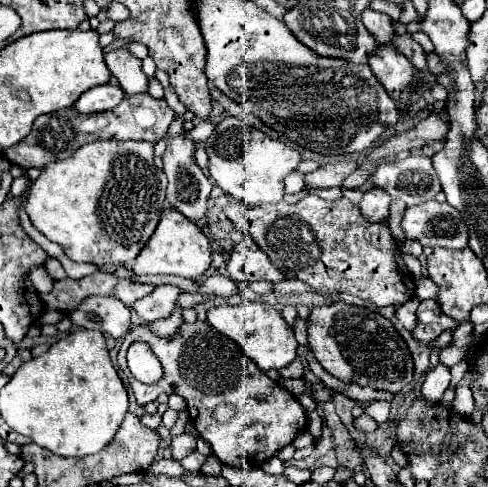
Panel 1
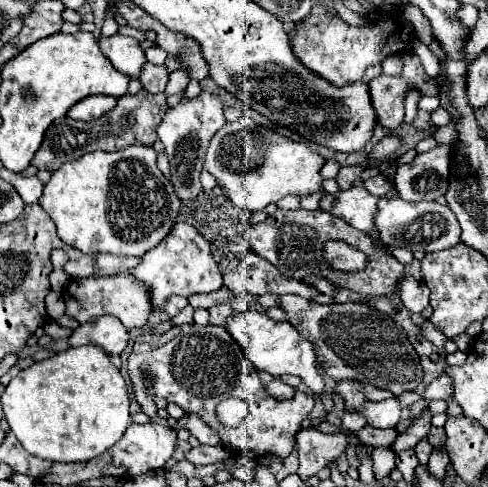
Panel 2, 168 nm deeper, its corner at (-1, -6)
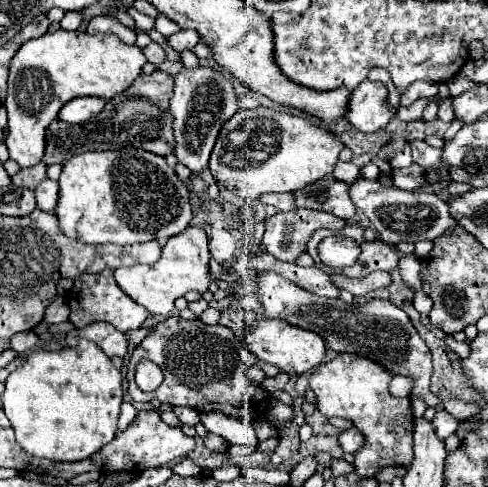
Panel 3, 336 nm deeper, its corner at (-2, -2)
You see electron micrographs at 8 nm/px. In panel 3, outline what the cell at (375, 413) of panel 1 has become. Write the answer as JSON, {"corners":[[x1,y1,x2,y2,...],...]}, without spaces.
{"corners":[[270,318,270,320,252,320,250,322,250,336,244,338,243,342,248,346,251,352,254,352,260,360,274,364,276,368,280,368,280,372,286,372,290,376,300,376,306,372,312,372,326,356,326,344,324,338,316,332,298,328,298,326,290,326,288,322,282,322,278,318]]}

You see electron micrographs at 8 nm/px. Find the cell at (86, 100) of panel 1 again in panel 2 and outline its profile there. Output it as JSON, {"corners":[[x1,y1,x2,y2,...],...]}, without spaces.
{"corners":[[89,96,83,98,81,102,77,102,67,116,71,116,73,120,95,120,99,116,103,116,105,112,113,110,117,104,115,96]]}

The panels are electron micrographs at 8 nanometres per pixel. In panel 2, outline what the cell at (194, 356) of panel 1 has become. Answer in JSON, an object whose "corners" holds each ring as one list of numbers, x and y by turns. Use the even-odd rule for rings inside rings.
{"corners":[[183,324,179,334,161,346,153,346,151,338,153,334,145,334,137,338,133,352,129,354,129,360,127,360,127,370,133,382,135,398,147,416,151,418,155,416,153,400,155,396,159,396,159,398,165,398,167,402,175,402,185,412,199,414,209,428,215,428,219,432,221,444,233,456,249,454,245,458,259,460,265,454,279,454,283,458,291,454,295,446,295,434,299,432,303,420,309,416,315,404,311,394,295,392,291,400,271,398,265,386,261,384,255,366,249,362,249,358,245,358,245,354,241,354,241,346,237,346,233,336,221,326],[229,396,237,396,245,400,249,414,241,422,241,426,223,430,215,418,215,406]]}

